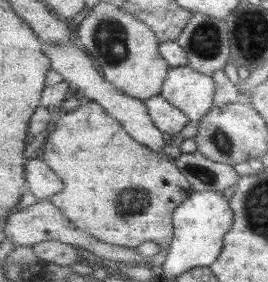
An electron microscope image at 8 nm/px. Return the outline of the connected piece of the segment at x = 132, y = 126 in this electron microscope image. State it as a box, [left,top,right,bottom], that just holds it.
[43,39,166,153]

